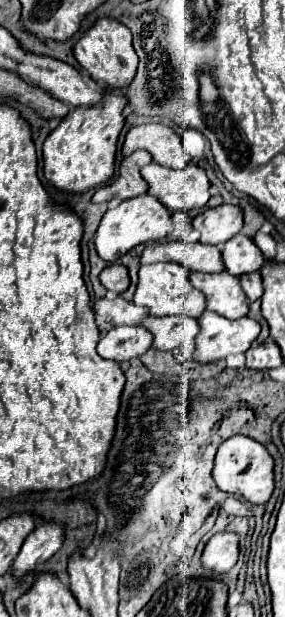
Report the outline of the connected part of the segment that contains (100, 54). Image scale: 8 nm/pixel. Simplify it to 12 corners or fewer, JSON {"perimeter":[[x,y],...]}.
{"perimeter":[[110,18],[82,32],[72,52],[94,80],[128,86],[132,34]]}

